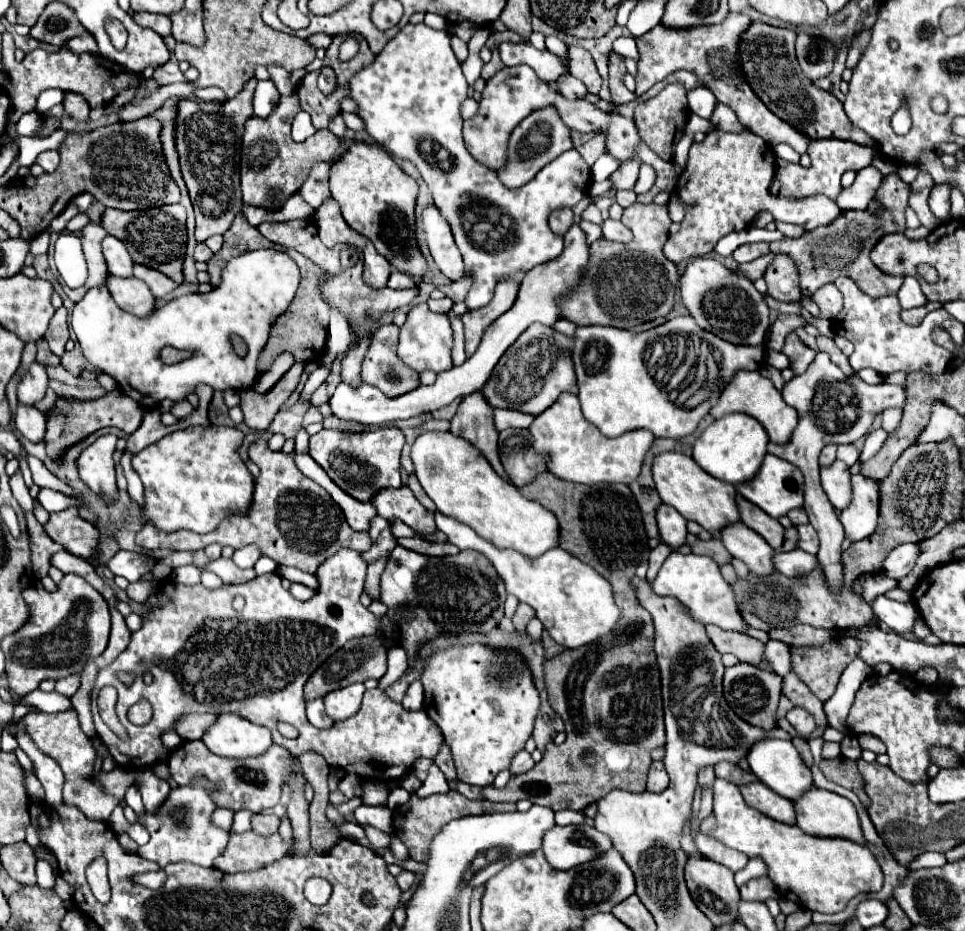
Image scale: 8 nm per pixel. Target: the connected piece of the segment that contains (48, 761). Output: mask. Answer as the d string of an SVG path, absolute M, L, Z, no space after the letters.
M23 728L17 730L15 738L17 738L19 748L33 762L35 776L39 778L39 782L43 784L43 790L45 790L45 802L47 804L59 804L59 802L63 802L63 798L61 798L61 792L63 792L63 772L59 770L59 764L53 758L45 756L35 746L35 742L31 740L31 736Z

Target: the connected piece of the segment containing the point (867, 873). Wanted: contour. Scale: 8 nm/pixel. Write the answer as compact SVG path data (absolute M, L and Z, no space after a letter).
M715 778L715 828L709 832L727 848L739 850L749 858L761 858L767 864L769 878L779 886L779 894L787 900L803 904L801 908L833 914L847 906L847 902L865 892L879 892L883 886L883 872L867 846L853 844L841 838L817 838L801 832L797 826L781 824L765 814L749 808L739 788L727 780Z

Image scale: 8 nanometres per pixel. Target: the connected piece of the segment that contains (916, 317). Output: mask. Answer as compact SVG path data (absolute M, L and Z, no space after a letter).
M928 302L923 306L919 306L919 308L901 310L901 320L903 320L905 324L909 324L909 326L917 326L917 324L925 318L925 314L927 314L927 312L931 312L941 307L943 307L943 304L939 302Z

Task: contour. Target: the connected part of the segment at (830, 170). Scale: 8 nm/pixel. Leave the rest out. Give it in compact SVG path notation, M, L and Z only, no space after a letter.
M829 138L829 140L811 140L807 154L811 156L809 168L803 168L799 164L791 164L785 160L777 160L777 178L781 180L781 196L803 198L803 196L811 196L811 194L825 194L827 198L835 200L839 196L839 192L843 190L843 186L841 186L843 172L847 172L847 170L857 172L857 170L869 166L875 150L861 146L861 144L847 142L847 140Z

